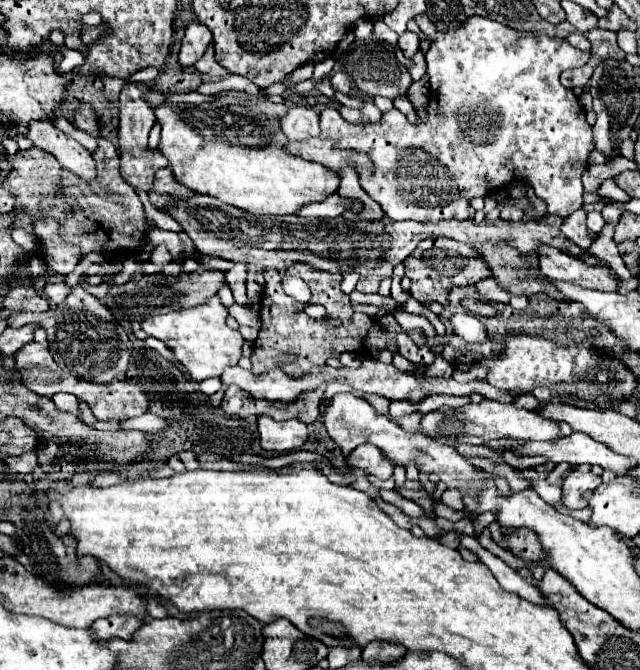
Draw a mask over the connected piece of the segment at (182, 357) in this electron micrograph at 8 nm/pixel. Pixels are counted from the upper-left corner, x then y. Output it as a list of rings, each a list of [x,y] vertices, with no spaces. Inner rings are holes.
[[[215,294],[205,304],[199,304],[195,308],[151,316],[141,322],[141,328],[149,336],[165,342],[173,350],[175,358],[189,370],[191,378],[195,382],[201,382],[205,378],[221,376],[221,372],[227,366],[235,366],[241,358],[241,346],[245,340],[237,330],[231,330],[225,324],[225,320],[227,320],[227,308],[221,304],[219,296]]]

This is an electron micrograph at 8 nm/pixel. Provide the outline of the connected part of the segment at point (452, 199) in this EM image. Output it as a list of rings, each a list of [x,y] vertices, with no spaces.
[[[471,16],[465,20],[463,26],[459,26],[453,32],[441,32],[437,30],[437,26],[429,20],[429,18],[419,18],[417,20],[419,28],[423,34],[427,34],[431,38],[431,48],[427,50],[425,58],[427,58],[427,76],[429,76],[429,104],[425,108],[417,110],[417,122],[411,124],[399,110],[391,110],[385,112],[381,116],[379,122],[375,124],[349,124],[347,120],[341,118],[341,114],[337,112],[337,108],[325,108],[321,112],[321,138],[329,138],[333,140],[333,144],[337,148],[347,148],[353,152],[365,152],[371,162],[373,168],[361,168],[359,174],[359,184],[361,188],[375,200],[381,204],[385,216],[389,220],[417,220],[417,222],[437,222],[437,220],[467,220],[469,218],[469,202],[477,196],[485,196],[497,188],[503,188],[505,182],[511,180],[529,180],[531,188],[535,190],[535,194],[545,200],[547,210],[551,214],[557,214],[561,218],[567,218],[571,212],[579,210],[583,206],[583,184],[581,184],[581,174],[587,168],[587,158],[591,154],[591,150],[595,150],[595,140],[593,140],[593,132],[591,126],[585,120],[585,110],[579,106],[577,96],[573,94],[573,90],[565,88],[559,82],[559,76],[563,70],[579,68],[583,64],[587,64],[591,52],[589,50],[579,50],[575,46],[571,46],[565,38],[553,38],[553,36],[533,36],[529,32],[517,32],[507,28],[505,24],[497,24],[493,20],[481,18],[481,16]]]

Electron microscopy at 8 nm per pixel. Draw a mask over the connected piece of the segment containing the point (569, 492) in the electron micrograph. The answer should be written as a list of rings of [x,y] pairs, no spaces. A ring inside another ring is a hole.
[[[571,470],[563,480],[562,502],[570,510],[578,510],[587,506],[585,494],[595,492],[601,484],[601,476],[591,472]]]

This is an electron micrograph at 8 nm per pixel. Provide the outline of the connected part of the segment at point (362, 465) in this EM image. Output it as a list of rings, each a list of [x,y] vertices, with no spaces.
[[[373,444],[357,446],[349,456],[349,464],[381,480],[387,480],[389,476],[393,476],[393,462]]]

